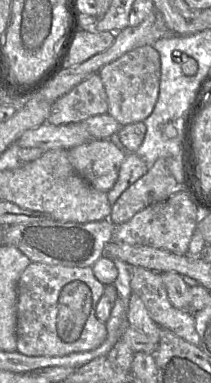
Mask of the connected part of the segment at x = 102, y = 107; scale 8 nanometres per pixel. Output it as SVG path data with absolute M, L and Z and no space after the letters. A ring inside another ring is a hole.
M98 74L91 75L51 107L46 122L54 126L79 123L108 113L108 98Z

